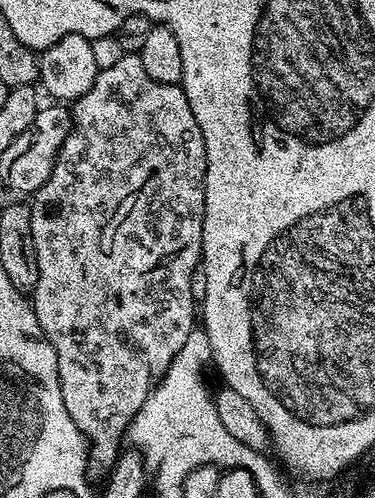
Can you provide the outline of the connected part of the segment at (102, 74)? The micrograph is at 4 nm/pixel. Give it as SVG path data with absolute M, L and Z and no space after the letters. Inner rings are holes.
M126 54L114 66L106 66L101 68L99 74L94 78L94 86L90 86L90 90L86 94L82 94L82 98L78 98L70 108L72 114L72 131L68 133L66 142L62 146L62 150L58 154L58 158L52 167L50 178L46 178L44 185L31 197L30 207L32 209L32 217L30 218L30 230L34 234L34 250L38 254L38 282L30 293L30 303L36 312L38 322L44 331L44 339L50 342L50 346L54 346L54 350L58 354L58 382L62 386L62 402L66 402L66 412L70 414L70 418L74 418L74 426L78 426L78 430L84 439L90 445L90 460L93 465L101 464L105 470L113 467L114 461L117 459L118 453L121 451L120 439L125 439L128 427L132 424L132 419L136 417L142 410L142 406L148 401L148 396L152 393L153 388L164 379L166 370L174 362L174 358L182 350L182 346L186 346L186 338L190 338L190 334L194 330L192 319L197 319L198 304L192 299L192 291L190 290L190 278L194 274L194 270L198 267L202 260L202 222L204 221L204 175L206 174L206 146L202 138L202 130L198 130L198 122L194 118L194 114L190 110L190 102L186 98L183 87L180 84L159 84L154 82L154 78L150 78L150 74L146 74L146 70L142 66L139 55Z

